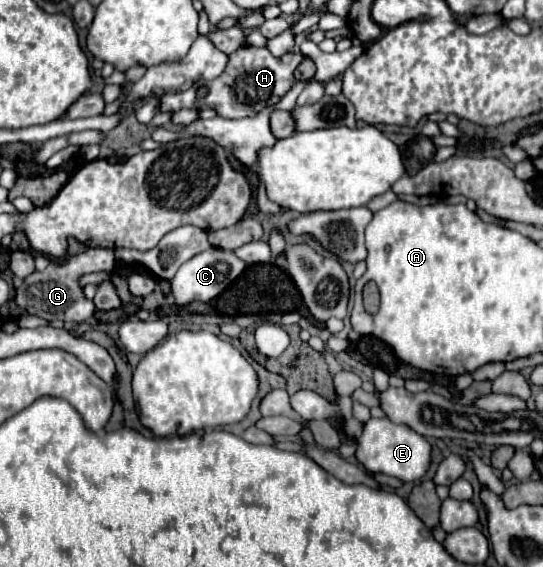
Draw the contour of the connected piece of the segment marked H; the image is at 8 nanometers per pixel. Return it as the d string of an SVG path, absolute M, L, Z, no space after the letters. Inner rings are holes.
M244 45L238 51L230 55L230 63L226 71L214 79L214 81L198 81L184 93L166 93L160 97L160 111L180 111L190 107L212 107L218 111L218 115L226 119L240 119L240 117L252 117L258 111L262 111L268 105L274 105L284 97L290 87L294 85L294 69L300 65L304 55L288 53L280 59L276 59L266 47L250 47Z

